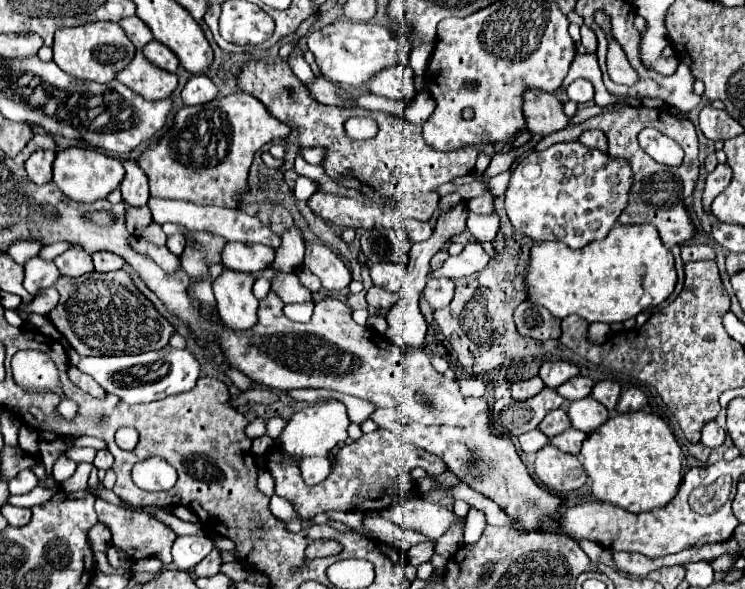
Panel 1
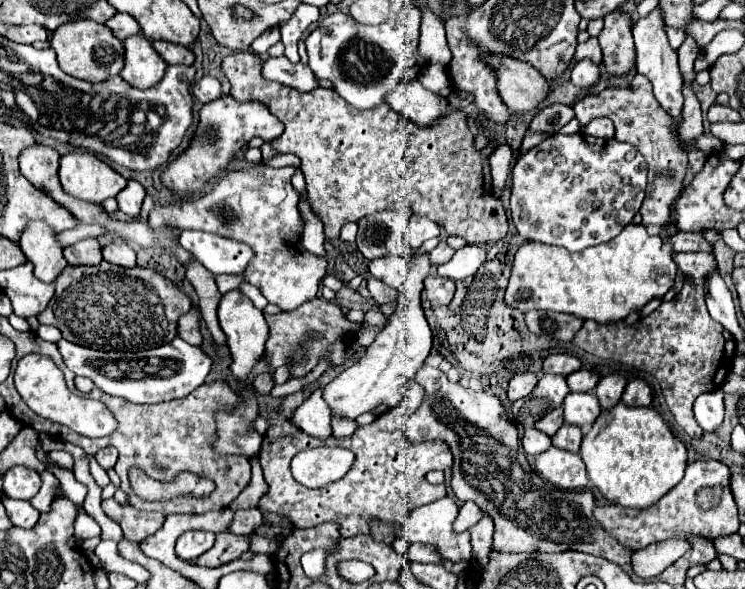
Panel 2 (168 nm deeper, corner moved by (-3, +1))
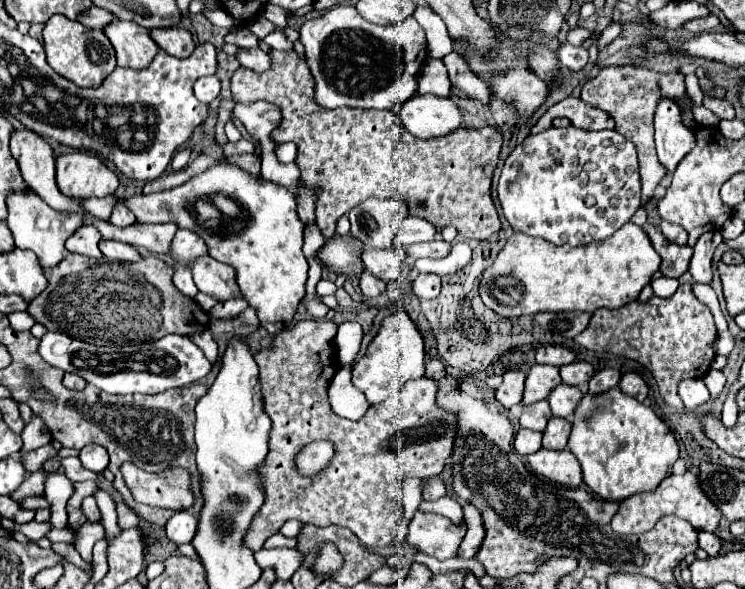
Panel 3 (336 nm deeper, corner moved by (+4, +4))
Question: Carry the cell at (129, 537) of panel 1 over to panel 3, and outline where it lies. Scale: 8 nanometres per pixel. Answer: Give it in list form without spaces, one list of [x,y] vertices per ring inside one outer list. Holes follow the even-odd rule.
[[[116,502],[116,512],[118,512],[118,526],[122,530],[128,530],[128,528],[138,526],[138,522],[140,522],[138,514],[134,510],[130,510],[124,502]]]

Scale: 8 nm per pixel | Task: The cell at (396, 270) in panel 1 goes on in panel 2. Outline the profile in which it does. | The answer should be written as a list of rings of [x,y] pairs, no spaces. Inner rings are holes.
[[[387,255],[381,259],[373,259],[369,261],[369,271],[375,279],[387,283],[389,287],[397,289],[409,272],[408,261],[405,257],[397,257],[395,255]]]

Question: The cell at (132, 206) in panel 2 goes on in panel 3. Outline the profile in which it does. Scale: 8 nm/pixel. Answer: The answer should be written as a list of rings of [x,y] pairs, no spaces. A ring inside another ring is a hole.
[[[116,202],[114,210],[112,210],[112,216],[110,216],[110,222],[112,222],[114,226],[124,228],[124,226],[134,224],[134,222],[136,222],[136,216],[132,214],[132,210],[130,210],[124,202]]]

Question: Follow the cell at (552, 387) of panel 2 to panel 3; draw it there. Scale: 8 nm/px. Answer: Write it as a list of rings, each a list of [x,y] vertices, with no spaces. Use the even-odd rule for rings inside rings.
[[[534,364],[532,370],[528,372],[528,378],[526,378],[526,390],[524,390],[522,404],[532,404],[532,402],[546,400],[548,394],[550,394],[560,382],[562,382],[562,380],[560,380],[558,368]]]

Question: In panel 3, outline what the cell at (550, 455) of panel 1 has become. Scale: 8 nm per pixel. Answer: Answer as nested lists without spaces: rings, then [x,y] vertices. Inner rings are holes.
[[[540,448],[532,456],[528,456],[528,464],[540,476],[548,478],[550,482],[562,484],[566,488],[578,488],[582,484],[580,462],[576,462],[572,452],[568,452],[568,450],[552,452],[552,450]]]

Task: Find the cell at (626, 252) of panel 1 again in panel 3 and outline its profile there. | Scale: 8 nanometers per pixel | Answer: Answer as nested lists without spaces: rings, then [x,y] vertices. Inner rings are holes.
[[[628,222],[620,230],[616,230],[604,242],[594,242],[578,248],[570,246],[556,246],[542,238],[534,238],[528,234],[512,234],[498,254],[496,262],[484,272],[482,286],[484,286],[484,304],[500,316],[514,318],[522,314],[536,314],[536,312],[594,312],[598,308],[622,308],[628,302],[636,300],[644,286],[652,282],[652,276],[660,270],[660,256],[652,248],[648,234]]]

